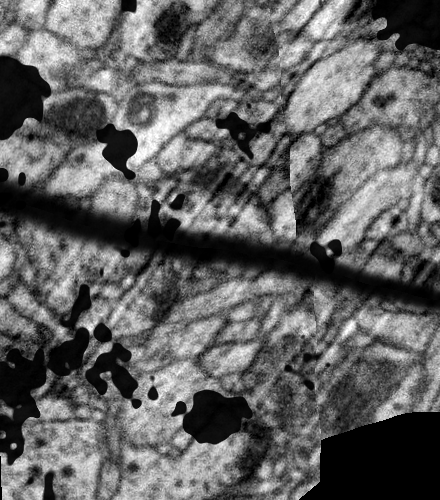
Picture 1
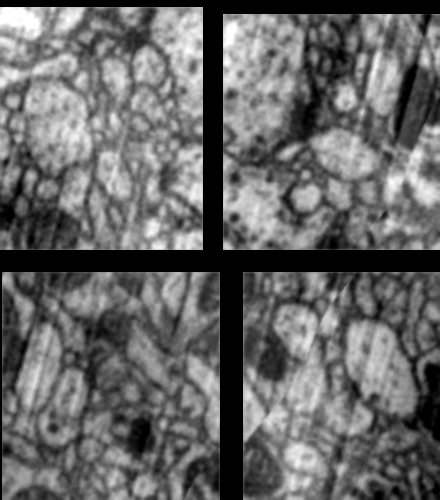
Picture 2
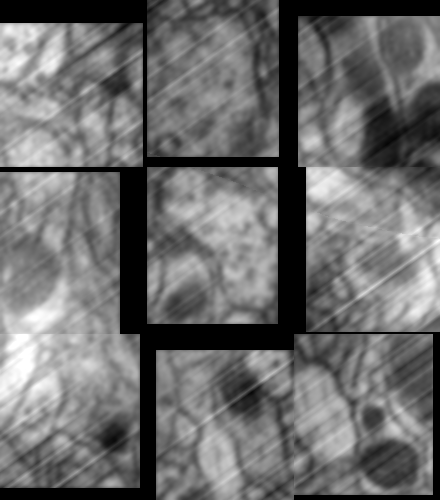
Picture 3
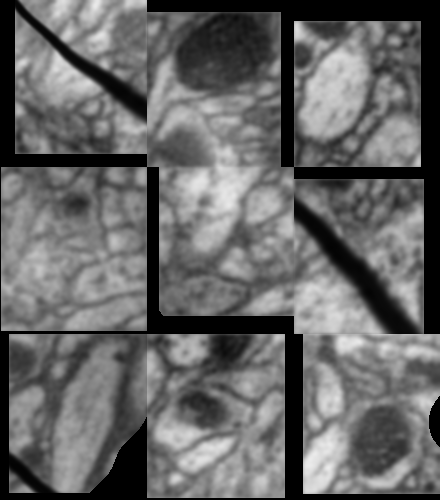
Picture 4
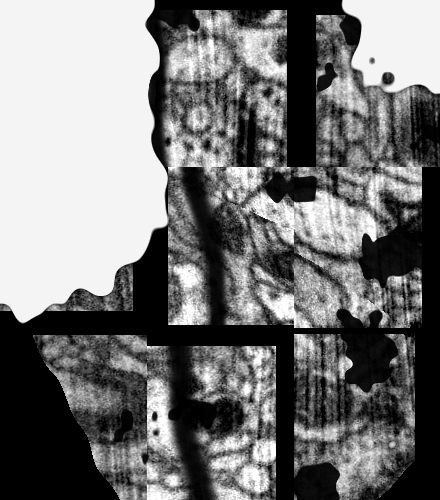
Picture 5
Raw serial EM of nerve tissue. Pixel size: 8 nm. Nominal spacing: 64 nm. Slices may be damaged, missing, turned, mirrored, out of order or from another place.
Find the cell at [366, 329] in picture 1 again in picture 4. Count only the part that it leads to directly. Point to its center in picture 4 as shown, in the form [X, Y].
[86, 320]

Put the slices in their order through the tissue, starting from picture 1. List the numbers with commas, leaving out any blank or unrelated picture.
1, 5, 2, 3, 4

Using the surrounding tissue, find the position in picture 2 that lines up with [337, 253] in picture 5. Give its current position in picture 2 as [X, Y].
[363, 387]

